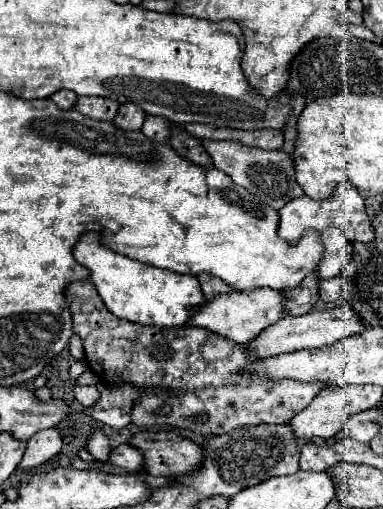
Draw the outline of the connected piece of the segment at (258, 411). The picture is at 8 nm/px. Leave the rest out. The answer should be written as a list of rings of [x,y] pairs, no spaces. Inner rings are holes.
[[[90,279],[72,283],[66,289],[66,299],[70,301],[72,321],[74,321],[74,333],[84,343],[86,363],[90,371],[100,377],[100,381],[106,387],[120,387],[120,385],[132,385],[140,391],[140,399],[132,407],[132,423],[140,429],[190,429],[198,435],[210,437],[210,435],[226,435],[234,429],[242,427],[254,427],[260,423],[288,423],[292,415],[300,413],[306,405],[312,403],[312,399],[322,391],[328,389],[328,383],[304,383],[298,379],[260,379],[256,375],[248,375],[246,367],[248,363],[256,363],[256,355],[244,349],[244,345],[232,343],[232,339],[220,337],[218,333],[212,333],[208,329],[200,327],[176,327],[172,331],[160,331],[160,327],[140,327],[138,323],[128,323],[116,319],[106,305],[102,303],[96,287],[90,283]],[[162,405],[170,405],[172,413],[168,417],[156,417],[154,413],[160,411]],[[196,413],[208,413],[206,423],[192,423],[192,417]]]

